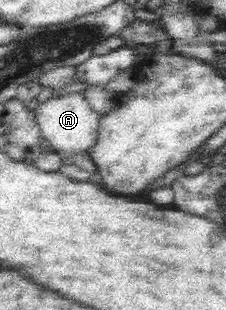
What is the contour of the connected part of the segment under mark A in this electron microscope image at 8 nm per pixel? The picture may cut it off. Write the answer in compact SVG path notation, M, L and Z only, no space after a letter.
M79 92L57 96L39 103L33 114L40 135L45 138L50 147L59 154L59 157L77 157L90 155L99 137L100 114L93 112L85 98Z

